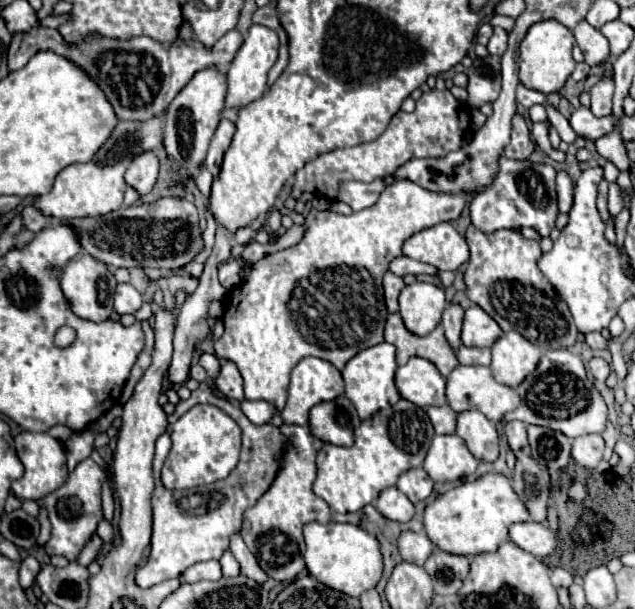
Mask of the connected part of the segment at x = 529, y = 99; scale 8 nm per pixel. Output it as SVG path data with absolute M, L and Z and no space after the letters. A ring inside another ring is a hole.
M523 83L517 87L517 103L521 103L523 107L531 107L535 103L545 103L545 101L547 101L547 95L527 89Z

